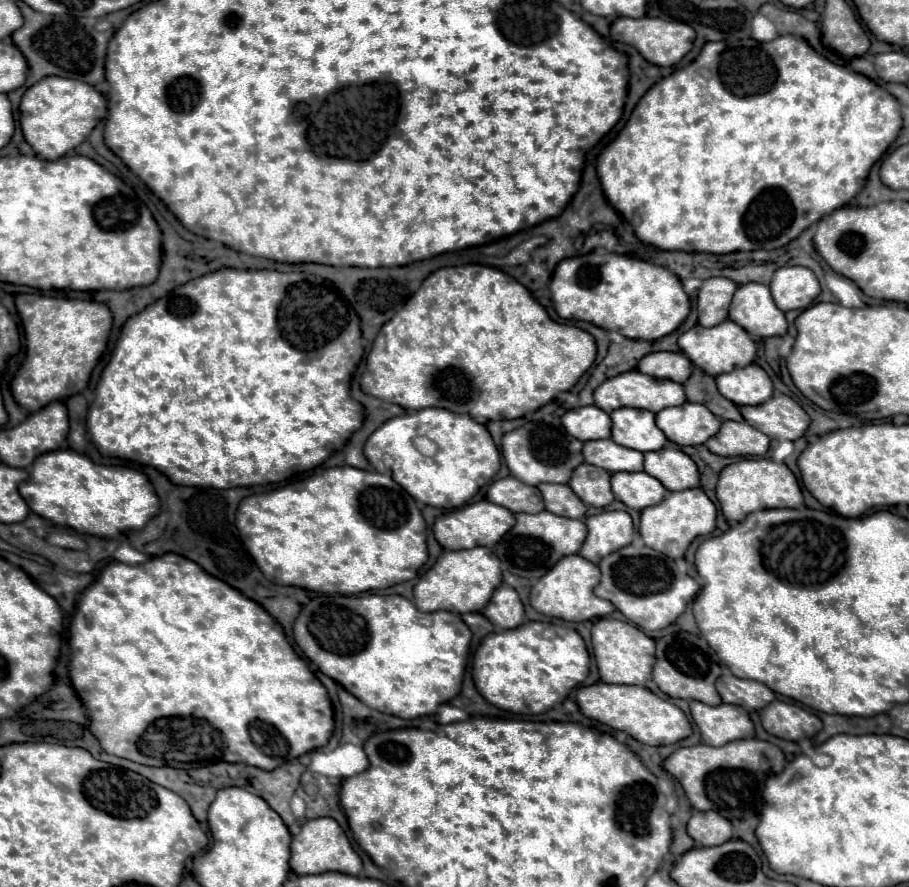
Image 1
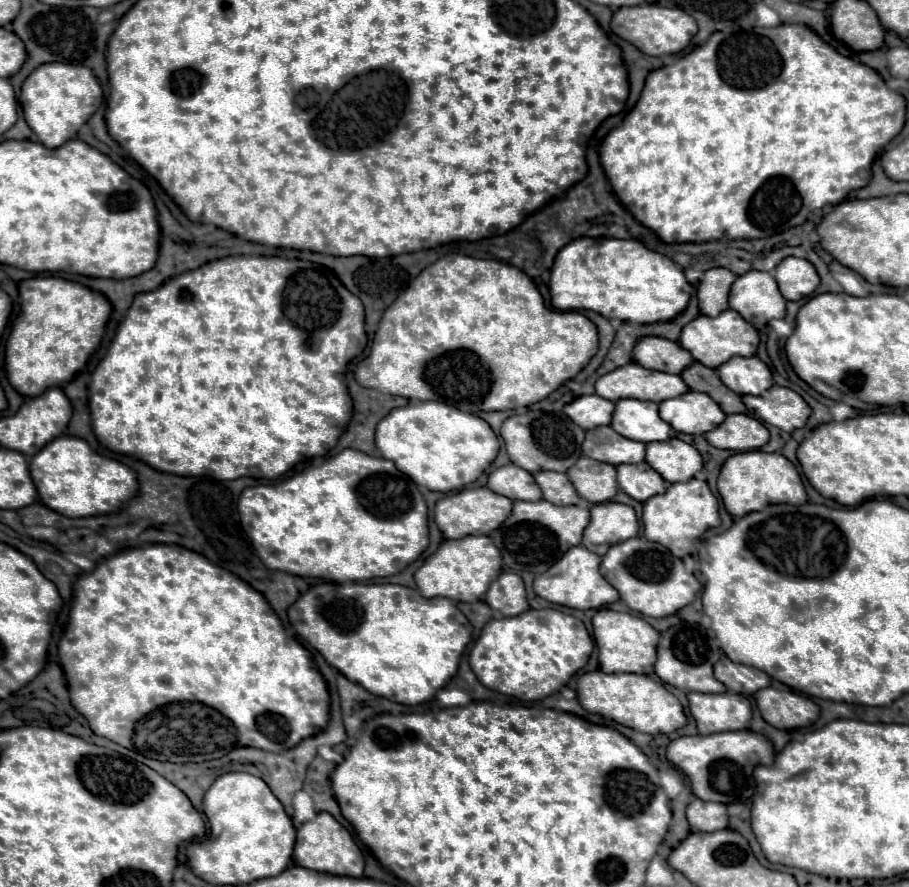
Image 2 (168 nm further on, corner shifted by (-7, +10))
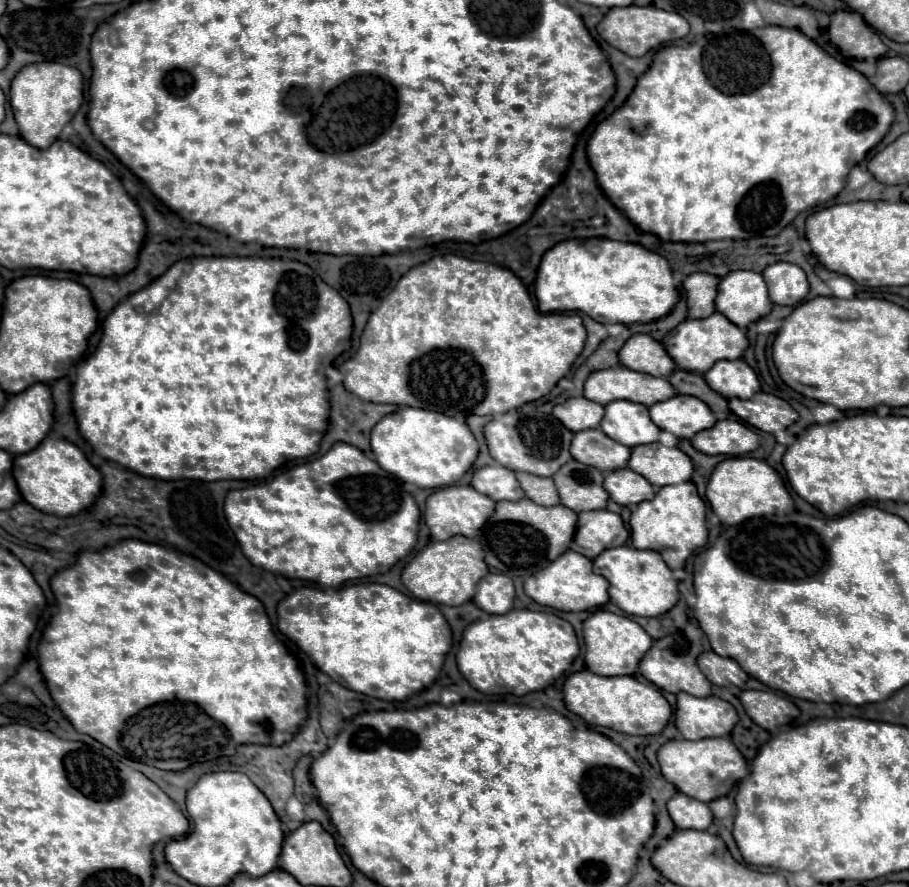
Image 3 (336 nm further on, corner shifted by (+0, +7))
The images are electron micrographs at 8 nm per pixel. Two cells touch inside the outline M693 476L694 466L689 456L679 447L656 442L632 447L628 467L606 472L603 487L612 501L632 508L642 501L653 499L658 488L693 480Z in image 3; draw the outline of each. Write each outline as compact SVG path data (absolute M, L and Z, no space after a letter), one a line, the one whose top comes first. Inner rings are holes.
M650 443L632 447L629 469L634 469L655 489L693 480L693 462L679 447Z
M629 467L606 472L603 487L612 501L631 508L653 499L657 492L647 478Z

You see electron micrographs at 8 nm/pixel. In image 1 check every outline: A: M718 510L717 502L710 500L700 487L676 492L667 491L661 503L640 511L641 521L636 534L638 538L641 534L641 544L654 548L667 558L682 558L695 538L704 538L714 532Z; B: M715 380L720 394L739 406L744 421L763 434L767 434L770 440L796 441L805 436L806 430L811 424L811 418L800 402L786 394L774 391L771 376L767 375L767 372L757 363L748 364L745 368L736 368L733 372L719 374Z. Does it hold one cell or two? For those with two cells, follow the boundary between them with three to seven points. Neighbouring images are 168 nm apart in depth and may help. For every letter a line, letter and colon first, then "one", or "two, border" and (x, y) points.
A: one
B: two, border (775, 392), (761, 403), (742, 404), (739, 407)

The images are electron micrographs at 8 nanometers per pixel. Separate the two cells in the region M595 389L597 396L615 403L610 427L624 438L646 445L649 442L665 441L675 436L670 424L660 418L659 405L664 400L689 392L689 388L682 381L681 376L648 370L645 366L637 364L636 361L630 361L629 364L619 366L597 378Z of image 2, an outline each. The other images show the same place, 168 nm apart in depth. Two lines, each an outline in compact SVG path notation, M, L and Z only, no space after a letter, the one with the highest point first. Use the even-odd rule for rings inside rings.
M636 361L619 366L597 378L595 394L614 403L622 398L636 398L659 404L689 392L682 377L657 370L648 370Z
M636 398L616 401L610 427L624 438L646 445L675 436L670 424L660 418L659 404Z

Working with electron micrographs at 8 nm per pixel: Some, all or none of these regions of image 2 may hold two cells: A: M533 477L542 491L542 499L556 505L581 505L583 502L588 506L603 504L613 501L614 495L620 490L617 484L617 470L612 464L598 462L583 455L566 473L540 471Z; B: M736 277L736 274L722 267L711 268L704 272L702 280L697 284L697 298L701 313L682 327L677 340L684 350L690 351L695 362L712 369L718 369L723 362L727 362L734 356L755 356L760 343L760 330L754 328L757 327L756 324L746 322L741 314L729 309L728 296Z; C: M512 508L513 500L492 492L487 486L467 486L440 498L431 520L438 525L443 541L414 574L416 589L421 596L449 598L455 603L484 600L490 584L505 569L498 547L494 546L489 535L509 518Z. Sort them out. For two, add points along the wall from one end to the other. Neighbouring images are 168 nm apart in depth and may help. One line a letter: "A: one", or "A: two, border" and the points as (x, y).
A: two, border (565, 473), (573, 488), (582, 502)
B: two, border (728, 309), (724, 309), (715, 316), (701, 313)
C: two, border (488, 535), (469, 534), (459, 538), (443, 539)

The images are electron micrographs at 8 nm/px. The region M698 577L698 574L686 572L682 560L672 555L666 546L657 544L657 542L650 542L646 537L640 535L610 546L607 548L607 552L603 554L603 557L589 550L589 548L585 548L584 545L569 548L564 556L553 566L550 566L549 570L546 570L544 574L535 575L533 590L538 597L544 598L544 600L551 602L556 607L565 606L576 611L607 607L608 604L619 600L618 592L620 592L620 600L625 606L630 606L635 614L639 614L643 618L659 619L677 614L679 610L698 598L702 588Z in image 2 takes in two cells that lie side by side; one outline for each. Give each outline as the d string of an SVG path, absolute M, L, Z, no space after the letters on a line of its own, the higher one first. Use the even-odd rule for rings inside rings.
M641 535L607 548L599 569L604 579L620 592L624 605L643 618L659 619L677 614L698 598L702 588L698 574L686 572L680 558L672 555L666 546Z
M584 545L569 548L564 556L553 566L550 566L544 574L535 575L534 593L560 608L565 606L576 611L588 611L591 608L602 609L602 607L607 607L608 604L619 600L619 593L600 574L600 563L599 554L585 548Z

